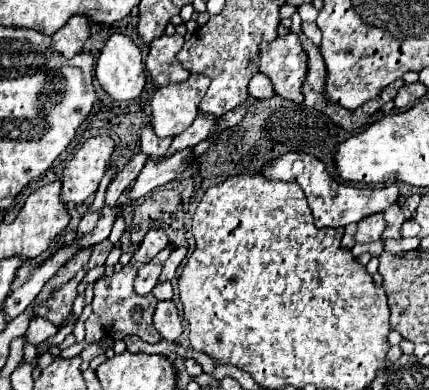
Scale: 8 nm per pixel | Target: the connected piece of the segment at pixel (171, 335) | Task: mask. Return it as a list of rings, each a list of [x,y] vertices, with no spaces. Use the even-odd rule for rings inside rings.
[[[163,300],[157,304],[153,324],[155,324],[155,330],[169,342],[175,342],[183,332],[179,310],[171,300]]]

